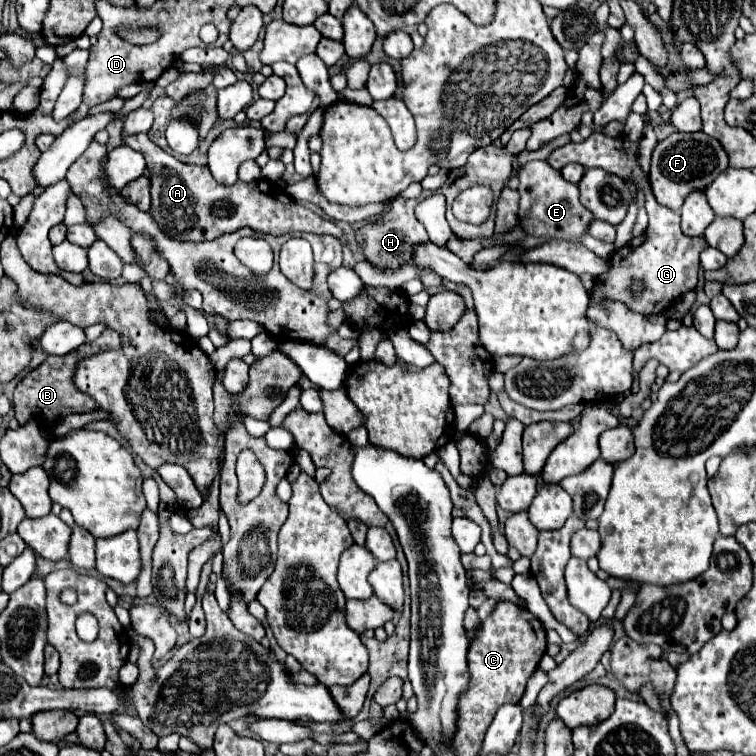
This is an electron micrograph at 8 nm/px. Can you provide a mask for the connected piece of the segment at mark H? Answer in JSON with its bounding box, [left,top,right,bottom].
[355,199,427,267]

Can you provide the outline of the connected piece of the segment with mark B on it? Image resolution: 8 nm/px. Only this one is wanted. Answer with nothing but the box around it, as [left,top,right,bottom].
[13,329,121,429]

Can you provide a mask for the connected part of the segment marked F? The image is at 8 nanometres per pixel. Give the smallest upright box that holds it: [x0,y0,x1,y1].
[649,131,729,211]

